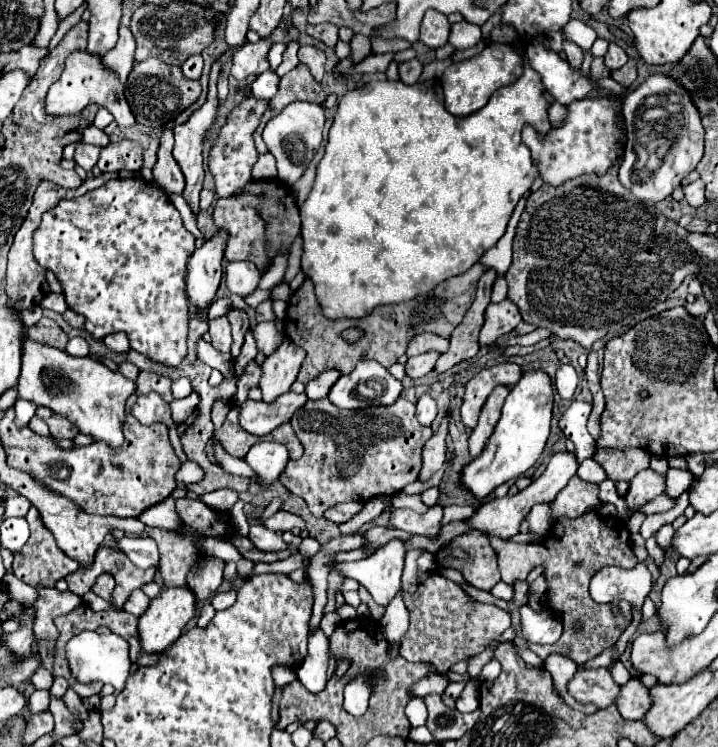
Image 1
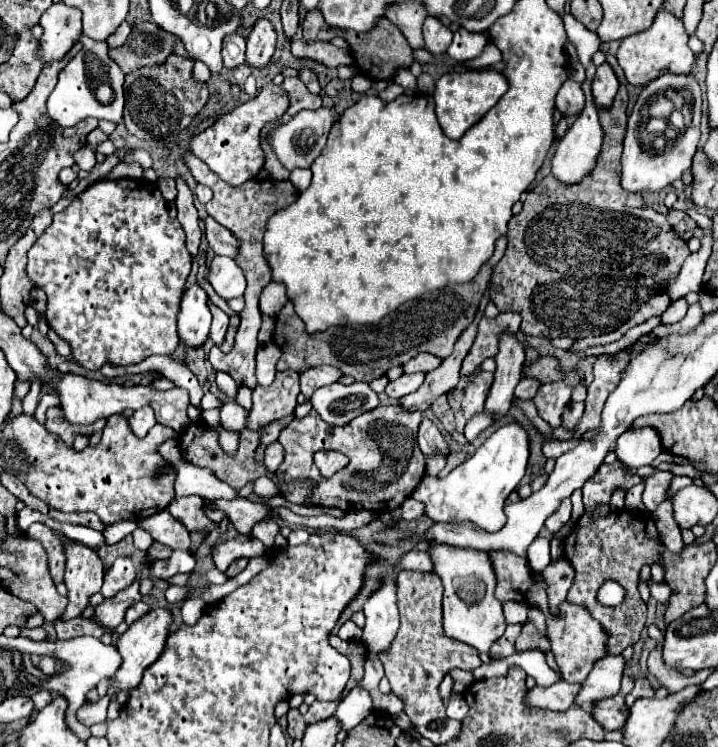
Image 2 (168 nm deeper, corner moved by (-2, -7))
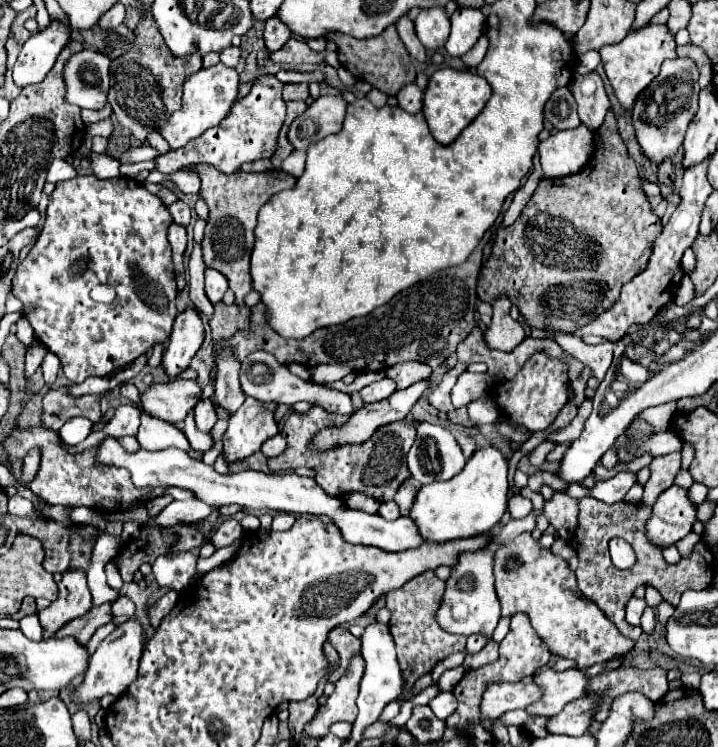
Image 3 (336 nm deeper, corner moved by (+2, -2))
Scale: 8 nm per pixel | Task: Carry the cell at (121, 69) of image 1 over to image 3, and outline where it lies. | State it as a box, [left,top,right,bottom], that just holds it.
[98,2,124,30]

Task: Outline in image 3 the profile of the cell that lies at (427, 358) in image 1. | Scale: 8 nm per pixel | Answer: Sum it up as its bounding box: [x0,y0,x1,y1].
[360,378,396,404]

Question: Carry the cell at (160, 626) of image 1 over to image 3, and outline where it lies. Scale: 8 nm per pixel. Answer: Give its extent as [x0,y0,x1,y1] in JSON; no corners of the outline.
[72,620,144,706]

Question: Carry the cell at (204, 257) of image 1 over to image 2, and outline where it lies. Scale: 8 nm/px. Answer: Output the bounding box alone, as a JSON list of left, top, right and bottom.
[178,283,212,347]

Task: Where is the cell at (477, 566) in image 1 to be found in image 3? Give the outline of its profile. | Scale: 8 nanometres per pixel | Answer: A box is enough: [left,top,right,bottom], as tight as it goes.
[494,532,634,670]

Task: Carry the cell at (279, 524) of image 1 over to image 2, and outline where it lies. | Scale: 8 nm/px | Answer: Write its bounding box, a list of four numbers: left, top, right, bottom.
[252,519,280,547]

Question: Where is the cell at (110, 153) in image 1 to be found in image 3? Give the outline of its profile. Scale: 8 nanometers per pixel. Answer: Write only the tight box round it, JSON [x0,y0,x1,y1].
[156,76,286,174]

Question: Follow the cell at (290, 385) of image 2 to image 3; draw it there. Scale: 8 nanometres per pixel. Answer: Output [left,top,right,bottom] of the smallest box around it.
[224,398,278,460]

